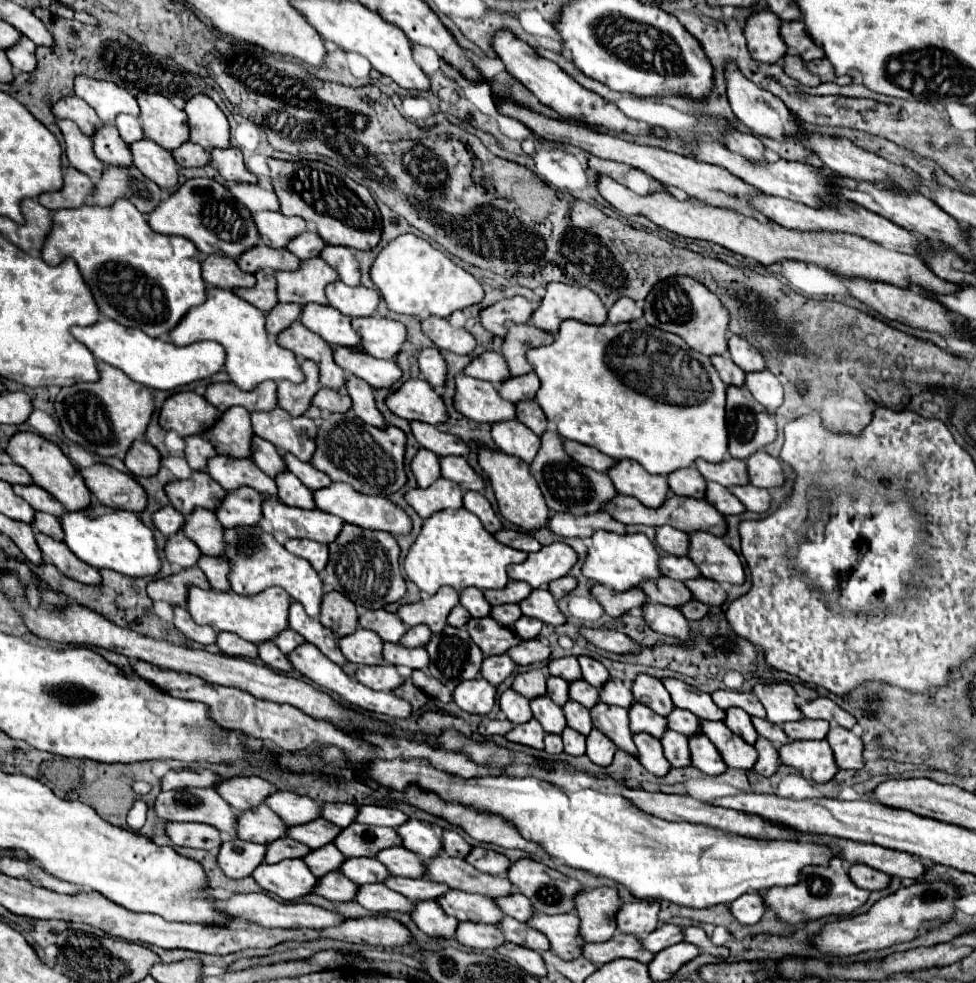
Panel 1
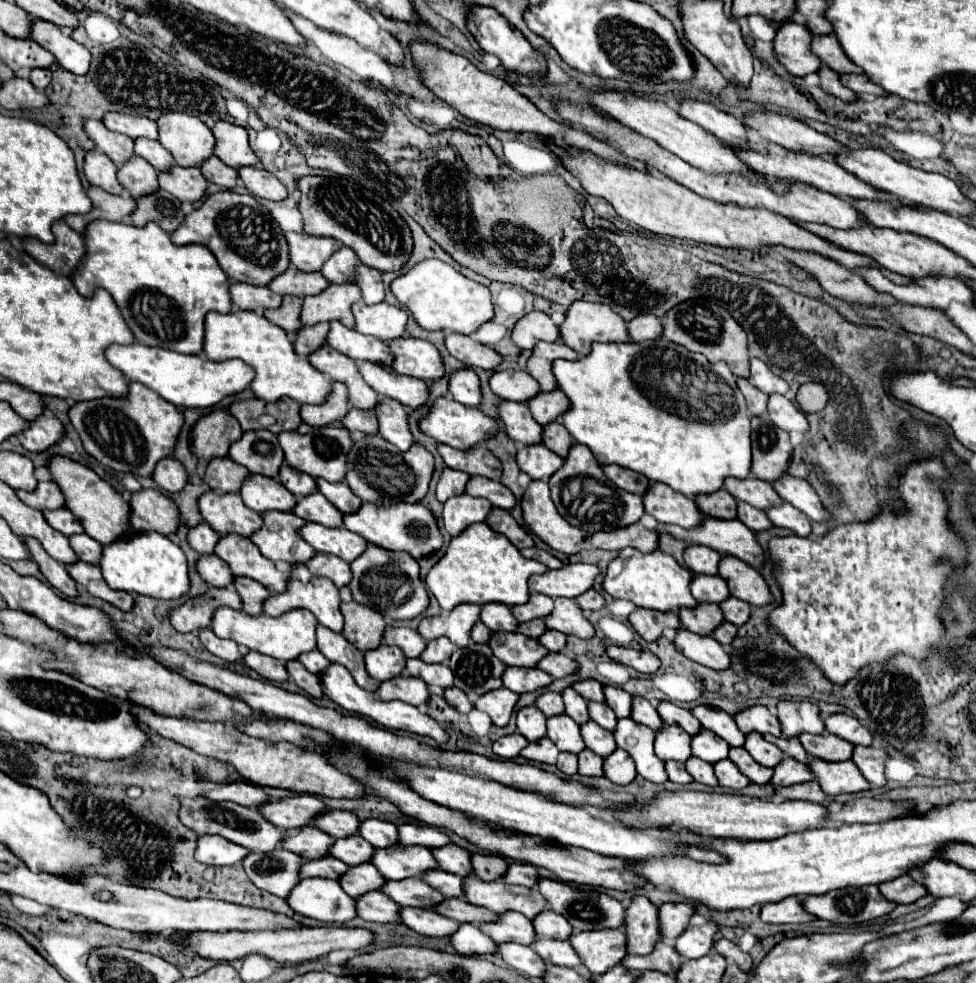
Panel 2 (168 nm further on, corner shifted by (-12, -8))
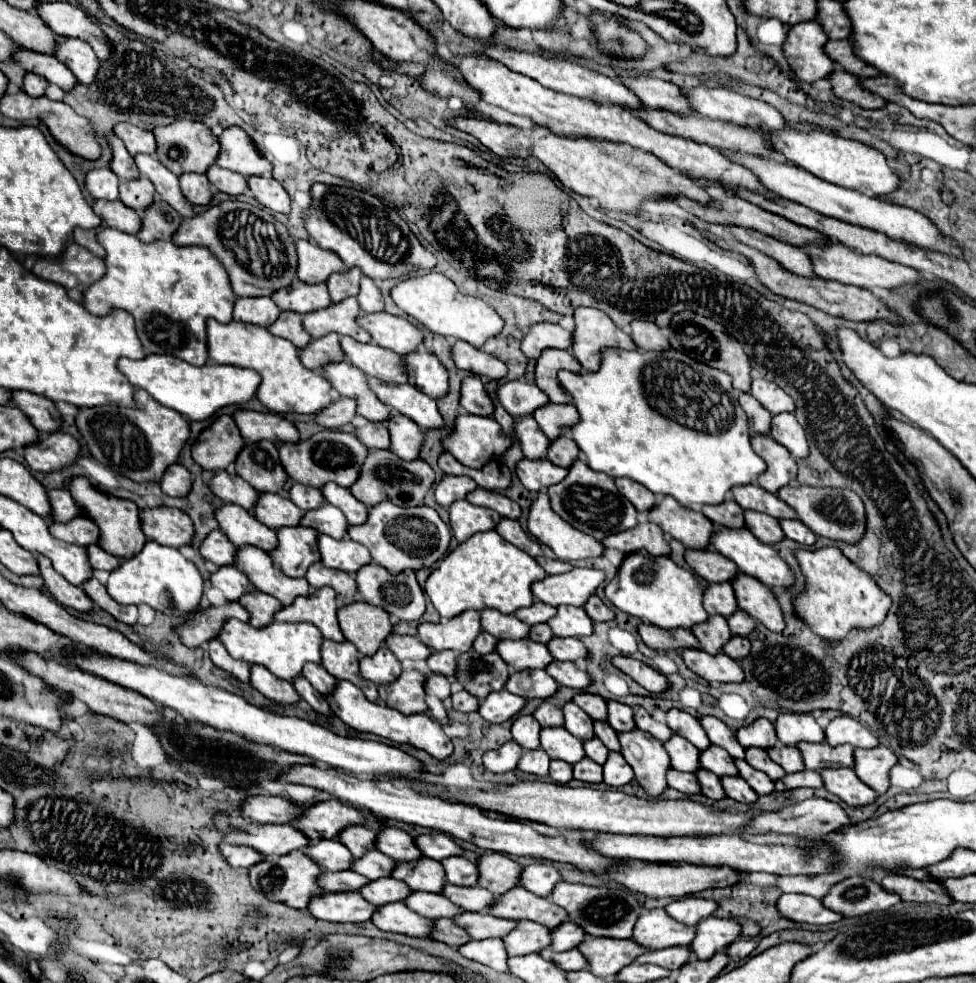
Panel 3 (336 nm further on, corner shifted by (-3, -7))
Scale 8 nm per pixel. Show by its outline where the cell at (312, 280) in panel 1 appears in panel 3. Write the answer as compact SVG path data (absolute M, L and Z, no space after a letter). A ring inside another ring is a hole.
M347 298L339 304L331 304L325 310L311 312L303 316L303 328L317 340L327 336L329 332L337 332L341 336L351 336L361 342L371 342L369 332L365 332L357 324L357 316L361 314L357 298Z

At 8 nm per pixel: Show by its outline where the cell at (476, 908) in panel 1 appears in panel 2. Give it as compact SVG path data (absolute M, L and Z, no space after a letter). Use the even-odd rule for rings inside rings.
M514 911L502 913L502 915L498 915L498 921L478 925L478 929L482 933L486 933L488 937L492 937L496 943L514 941L514 943L530 945L536 937L532 921L528 917L524 917L522 913L514 913Z

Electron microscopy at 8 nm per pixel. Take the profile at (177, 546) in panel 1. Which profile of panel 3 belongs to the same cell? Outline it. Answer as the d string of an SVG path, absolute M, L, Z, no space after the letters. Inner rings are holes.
M235 566L219 568L219 572L211 574L211 584L219 588L229 602L239 602L239 598L253 588L253 584L249 584L249 578Z

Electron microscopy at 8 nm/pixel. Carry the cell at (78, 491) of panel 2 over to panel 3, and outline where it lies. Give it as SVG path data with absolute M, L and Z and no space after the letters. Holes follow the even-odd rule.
M73 478L73 482L69 484L67 488L73 496L73 500L79 504L79 508L83 512L87 512L87 516L99 526L101 530L101 540L99 540L99 546L117 556L117 558L125 558L125 556L133 556L133 552L139 552L141 550L141 544L145 544L147 536L143 534L141 530L141 520L139 520L139 508L135 502L131 500L121 500L121 498L115 498L115 496L107 496L103 494L101 490L97 490L91 482L87 482L87 478Z

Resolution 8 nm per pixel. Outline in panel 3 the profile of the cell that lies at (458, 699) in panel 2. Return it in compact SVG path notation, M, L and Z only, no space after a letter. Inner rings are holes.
M459 690L459 692L455 692L455 694L451 696L451 704L453 704L453 708L459 710L459 712L477 712L481 700L477 700L475 696L471 696L471 694L465 692L465 690Z

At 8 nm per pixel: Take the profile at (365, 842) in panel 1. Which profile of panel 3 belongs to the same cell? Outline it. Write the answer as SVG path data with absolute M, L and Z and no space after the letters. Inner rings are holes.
M423 858L417 862L399 862L397 868L393 870L393 878L403 880L415 892L433 892L433 894L441 894L441 888L447 882L441 862L433 858Z

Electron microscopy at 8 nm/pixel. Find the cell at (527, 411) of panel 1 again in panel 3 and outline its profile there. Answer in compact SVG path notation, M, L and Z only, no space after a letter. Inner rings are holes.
M561 436L559 440L555 440L555 442L549 446L547 458L549 458L553 464L557 464L557 466L567 468L569 464L573 464L573 460L579 458L579 448L577 448L577 444L573 444L573 438Z

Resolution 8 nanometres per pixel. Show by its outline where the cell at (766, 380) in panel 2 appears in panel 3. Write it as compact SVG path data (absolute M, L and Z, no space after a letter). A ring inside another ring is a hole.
M753 380L751 384L751 394L761 402L763 408L767 408L771 414L781 414L781 412L793 412L795 404L793 400L777 386L767 380Z

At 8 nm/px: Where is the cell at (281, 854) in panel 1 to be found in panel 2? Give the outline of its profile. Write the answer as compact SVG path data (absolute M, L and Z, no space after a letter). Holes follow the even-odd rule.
M332 855L318 857L318 861L304 861L302 863L302 879L304 877L328 877L328 879L338 879L342 873L346 873L348 865L338 861Z

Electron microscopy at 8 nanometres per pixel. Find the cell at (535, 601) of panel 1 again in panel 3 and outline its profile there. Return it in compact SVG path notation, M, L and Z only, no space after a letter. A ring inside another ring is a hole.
M559 606L557 616L547 622L555 636L561 638L583 638L593 634L593 620L587 616L585 608L577 606Z

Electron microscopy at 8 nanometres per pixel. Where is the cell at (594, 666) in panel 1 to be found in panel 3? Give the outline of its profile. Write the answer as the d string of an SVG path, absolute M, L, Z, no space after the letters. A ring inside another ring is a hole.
M609 700L607 708L609 708L609 724L613 726L615 732L629 732L629 730L635 728L631 706L615 702L615 700Z

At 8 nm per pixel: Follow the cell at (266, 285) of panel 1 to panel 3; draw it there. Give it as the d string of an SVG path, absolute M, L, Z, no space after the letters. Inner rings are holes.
M281 312L281 316L277 318L275 324L271 324L267 330L273 334L273 336L279 336L279 338L285 338L289 342L293 342L299 350L305 348L305 344L309 344L309 340L313 340L303 324L301 324L301 316L295 314L295 312Z

